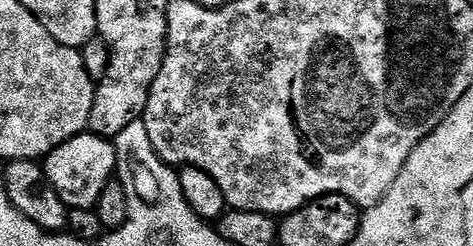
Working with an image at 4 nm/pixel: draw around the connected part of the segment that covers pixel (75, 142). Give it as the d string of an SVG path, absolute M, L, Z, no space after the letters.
M90 131L79 133L73 139L61 143L45 158L49 183L57 187L68 210L94 209L105 187L116 176L118 167L119 155L116 146L108 138L98 137Z

